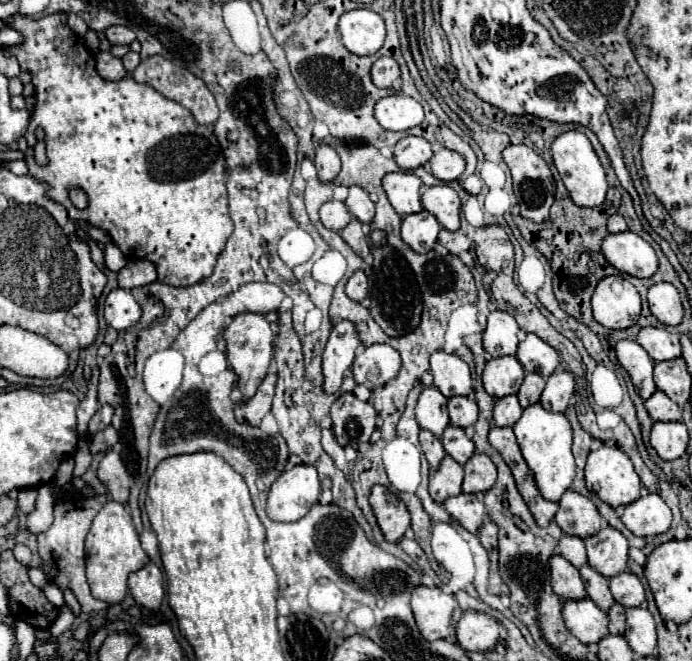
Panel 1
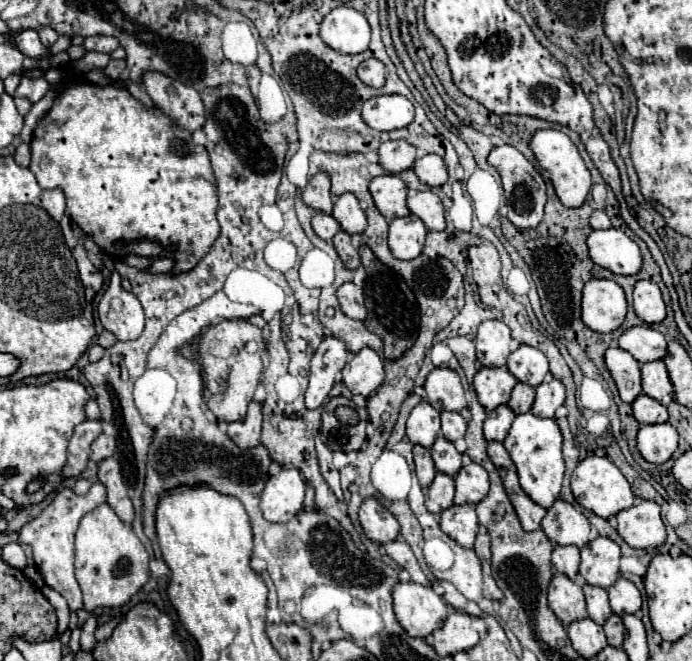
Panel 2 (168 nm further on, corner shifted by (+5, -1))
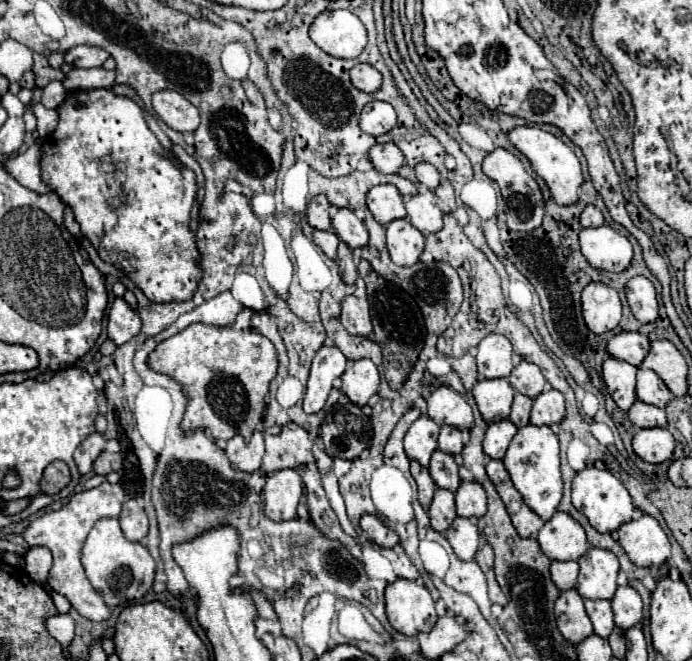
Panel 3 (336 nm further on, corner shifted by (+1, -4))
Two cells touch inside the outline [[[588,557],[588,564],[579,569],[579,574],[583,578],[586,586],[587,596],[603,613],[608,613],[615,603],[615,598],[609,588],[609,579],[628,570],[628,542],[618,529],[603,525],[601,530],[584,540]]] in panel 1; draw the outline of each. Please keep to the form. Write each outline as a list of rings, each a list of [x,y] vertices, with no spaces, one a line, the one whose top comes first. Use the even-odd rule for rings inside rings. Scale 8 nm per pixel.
[[[603,525],[601,530],[584,540],[589,567],[601,573],[608,580],[628,570],[628,542],[618,529]]]
[[[589,564],[583,565],[579,569],[579,574],[583,578],[586,586],[587,596],[603,613],[608,613],[611,606],[615,603],[615,598],[609,588],[609,581],[601,573],[589,567]]]

